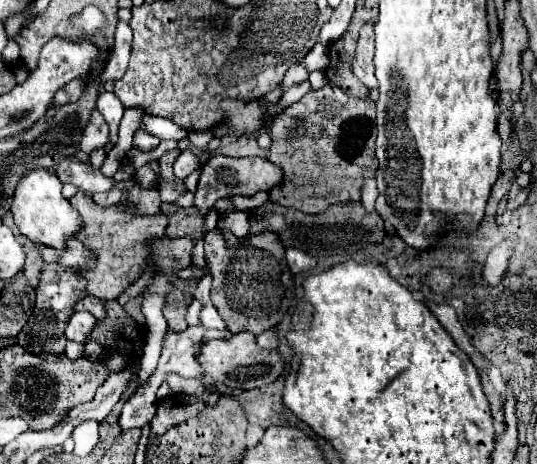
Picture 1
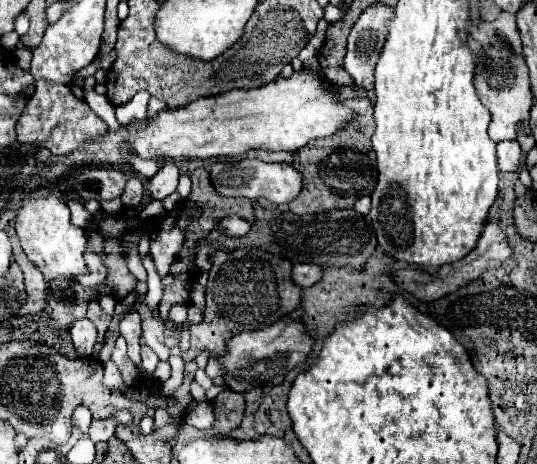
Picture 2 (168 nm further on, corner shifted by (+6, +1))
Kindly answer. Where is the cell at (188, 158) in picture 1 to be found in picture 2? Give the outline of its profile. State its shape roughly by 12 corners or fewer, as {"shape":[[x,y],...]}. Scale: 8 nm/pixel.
{"shape":[[173,162],[145,184],[151,200],[165,200],[177,190],[179,168]]}

